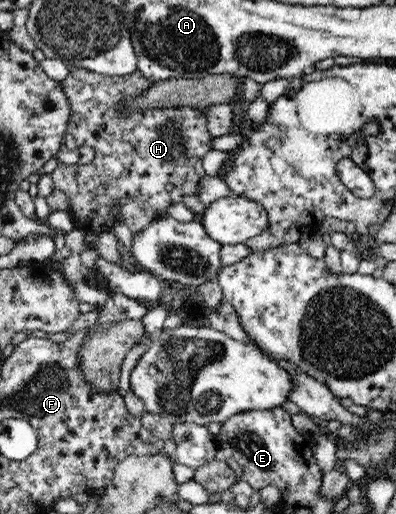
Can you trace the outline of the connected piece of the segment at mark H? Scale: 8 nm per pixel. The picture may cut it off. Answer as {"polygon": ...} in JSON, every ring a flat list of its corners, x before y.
{"polygon":[[81,67,73,68,62,81,67,99,71,102,73,119,69,123,66,135,66,147,74,149,89,145,95,150,94,160,84,165,58,163,51,173,54,188,59,189,68,198,67,213,73,223,77,223,84,232,103,233,114,229,111,209,116,207,117,218,125,222,132,233,141,234,147,230,155,219,163,218,163,207,179,203,183,195,195,195,199,191,199,179,205,177,201,167,203,155,211,149,211,134,207,131,207,118,195,107,167,107,167,109,137,109,128,111,122,103,139,94,144,94,152,85,141,71,131,75,107,76]]}

